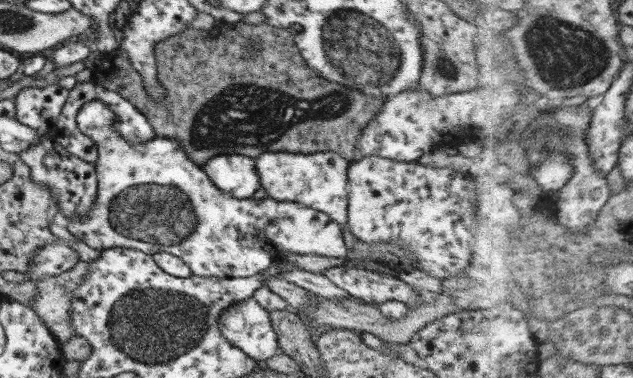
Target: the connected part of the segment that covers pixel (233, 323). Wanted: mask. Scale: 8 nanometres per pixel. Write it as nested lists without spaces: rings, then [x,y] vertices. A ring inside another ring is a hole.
[[[254,298],[235,302],[226,311],[222,311],[219,329],[235,347],[242,349],[243,353],[254,360],[266,361],[279,353],[280,345],[269,312],[263,309]]]

